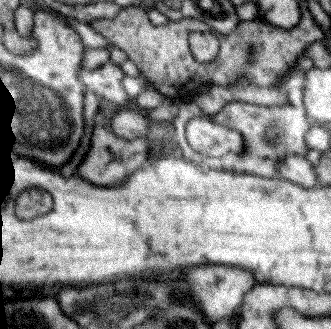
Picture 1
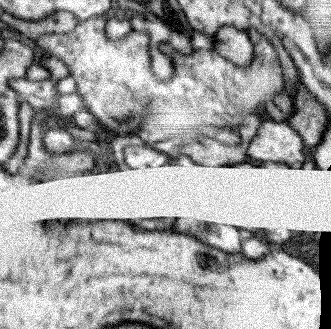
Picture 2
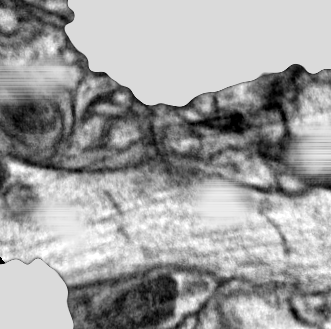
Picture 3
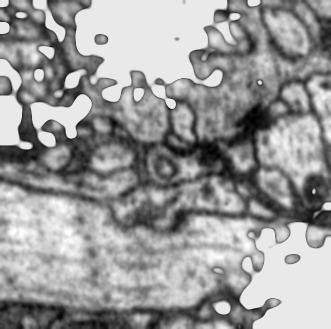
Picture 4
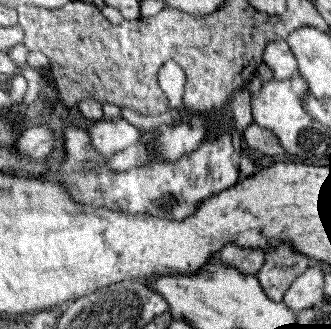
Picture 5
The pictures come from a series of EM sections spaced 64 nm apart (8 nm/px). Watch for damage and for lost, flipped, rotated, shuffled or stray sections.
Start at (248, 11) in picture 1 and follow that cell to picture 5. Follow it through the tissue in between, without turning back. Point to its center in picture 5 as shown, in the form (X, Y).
(150, 7)

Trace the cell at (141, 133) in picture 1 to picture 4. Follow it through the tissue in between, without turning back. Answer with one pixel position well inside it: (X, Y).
(57, 155)

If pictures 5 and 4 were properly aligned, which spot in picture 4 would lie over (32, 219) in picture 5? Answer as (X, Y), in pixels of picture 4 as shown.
(36, 224)

